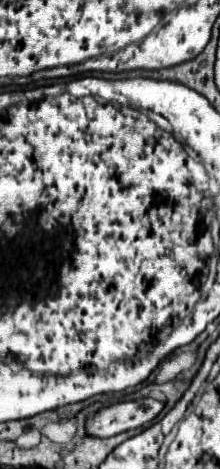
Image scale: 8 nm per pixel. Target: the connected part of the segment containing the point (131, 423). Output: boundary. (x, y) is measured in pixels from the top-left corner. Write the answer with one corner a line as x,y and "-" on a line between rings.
140,398
132,402
120,402
108,408
102,408
98,414
94,414
92,422
86,424
88,434
98,438
108,438
124,430
140,428
154,420
160,410
164,408
164,402
154,398

